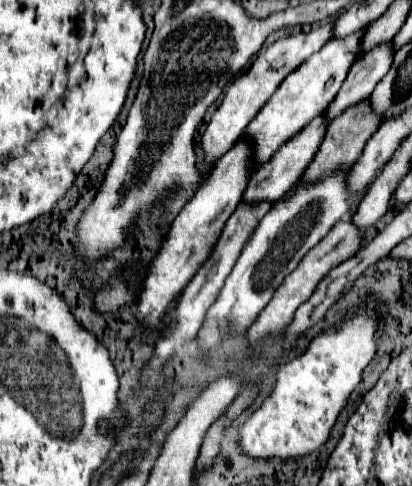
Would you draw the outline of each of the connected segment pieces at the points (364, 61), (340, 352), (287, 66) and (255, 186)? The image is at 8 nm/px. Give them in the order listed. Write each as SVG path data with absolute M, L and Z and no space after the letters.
M381 44L379 48L373 48L371 52L367 52L367 56L363 56L361 60L357 60L353 64L353 68L347 74L347 78L345 78L339 94L327 106L325 118L329 122L333 118L341 116L347 110L347 106L359 104L359 100L367 100L371 96L375 84L391 68L391 60L393 60L393 52L391 50L393 50L391 44Z
M355 312L349 320L343 322L339 330L323 332L311 342L311 346L301 356L283 364L277 372L277 386L275 386L273 396L269 396L263 402L263 406L255 410L249 420L245 420L241 428L243 452L249 456L259 456L259 458L279 456L287 460L291 456L309 454L323 445L329 438L329 430L335 424L337 414L347 402L347 396L357 388L363 368L371 362L375 354L375 330L377 330L377 324L371 312Z
M327 22L327 26L319 26L311 32L303 32L303 34L295 34L295 36L277 40L263 54L259 54L255 58L253 66L227 88L221 106L213 114L205 134L201 138L201 148L205 154L205 162L209 166L213 166L217 162L217 158L223 156L223 152L229 152L233 148L233 144L239 138L239 134L243 132L243 128L257 116L257 112L263 108L263 104L279 88L283 78L287 74L291 74L295 68L299 68L311 54L315 54L317 50L323 48L323 44L331 38L331 28L333 28L333 22Z
M317 116L311 124L307 124L307 128L303 128L303 132L299 132L297 136L293 136L291 140L287 140L279 152L269 160L265 162L263 166L259 166L253 174L251 174L251 180L247 182L247 192L243 192L243 204L259 204L259 200L267 200L267 202L277 202L297 180L299 176L303 174L303 170L307 168L307 164L313 160L323 136L325 136L325 130L327 130L327 122L321 116Z

